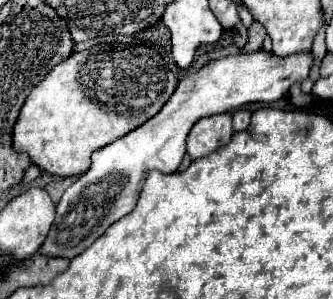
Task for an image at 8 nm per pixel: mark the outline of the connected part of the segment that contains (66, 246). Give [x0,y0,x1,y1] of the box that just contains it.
[38,49,312,259]

